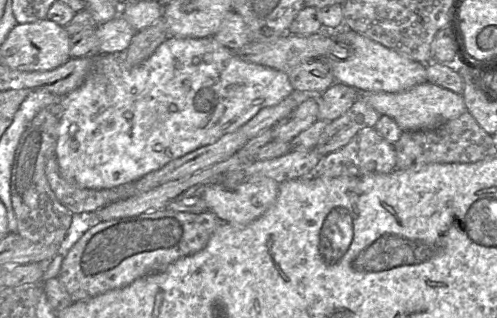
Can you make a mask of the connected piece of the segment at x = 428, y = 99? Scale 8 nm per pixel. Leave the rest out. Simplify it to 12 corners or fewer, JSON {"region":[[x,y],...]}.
{"region":[[429,81],[360,92],[403,131],[433,130],[467,111],[462,94]]}

